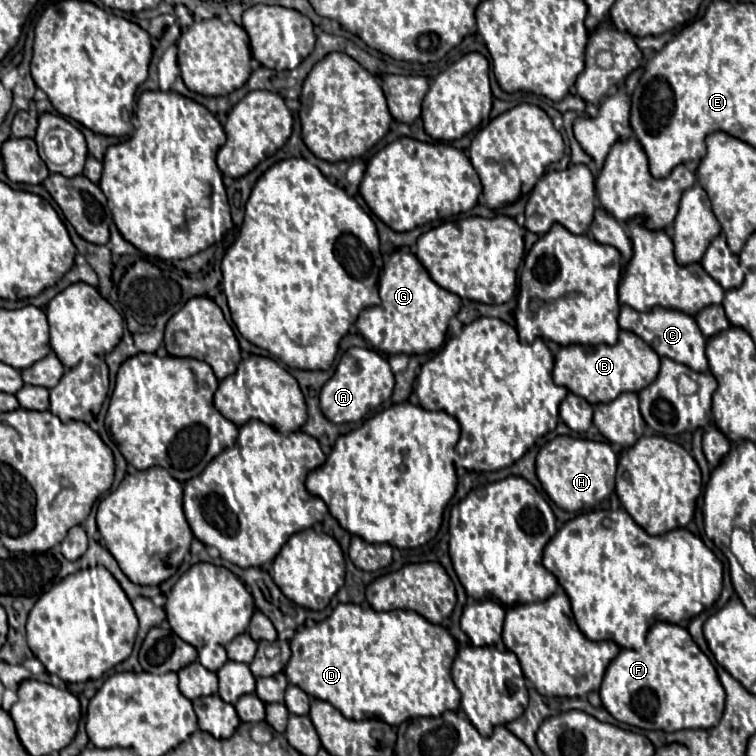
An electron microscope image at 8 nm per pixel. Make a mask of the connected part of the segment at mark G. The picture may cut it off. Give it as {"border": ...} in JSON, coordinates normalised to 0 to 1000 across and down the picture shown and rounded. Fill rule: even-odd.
{"border":[[[525,331],[512,344],[501,370],[504,402],[483,407],[470,431],[478,444],[509,468],[562,468],[589,452],[594,423],[607,413],[610,397],[570,370],[546,333]]]}

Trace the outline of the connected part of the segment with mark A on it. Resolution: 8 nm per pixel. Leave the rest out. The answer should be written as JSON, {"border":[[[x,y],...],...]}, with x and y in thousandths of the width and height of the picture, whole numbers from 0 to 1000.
{"border":[[[462,460],[451,471],[440,500],[435,500],[435,505],[425,516],[425,524],[422,524],[425,542],[430,553],[440,561],[475,558],[488,542],[515,529],[520,513],[522,513],[520,492],[504,468],[499,468],[496,463],[485,463],[485,460]]]}

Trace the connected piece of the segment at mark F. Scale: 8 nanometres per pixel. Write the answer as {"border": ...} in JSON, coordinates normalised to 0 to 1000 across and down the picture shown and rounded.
{"border":[[[864,825],[853,860],[821,860],[795,905],[798,937],[819,955],[851,966],[935,966],[956,947],[956,907],[938,870],[896,825]]]}

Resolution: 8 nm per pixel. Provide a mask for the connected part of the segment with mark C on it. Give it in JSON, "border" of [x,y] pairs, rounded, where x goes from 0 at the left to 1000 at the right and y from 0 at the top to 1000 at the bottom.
{"border":[[[824,405],[821,415],[819,415],[819,431],[824,437],[832,437],[832,439],[843,442],[845,447],[851,447],[869,466],[869,471],[880,471],[880,474],[888,474],[893,479],[909,481],[919,492],[935,492],[938,489],[935,471],[933,471],[935,450],[925,439],[925,431],[919,429],[919,423],[911,415],[903,415],[898,410],[872,407],[872,405],[856,415],[848,415],[832,405]]]}

